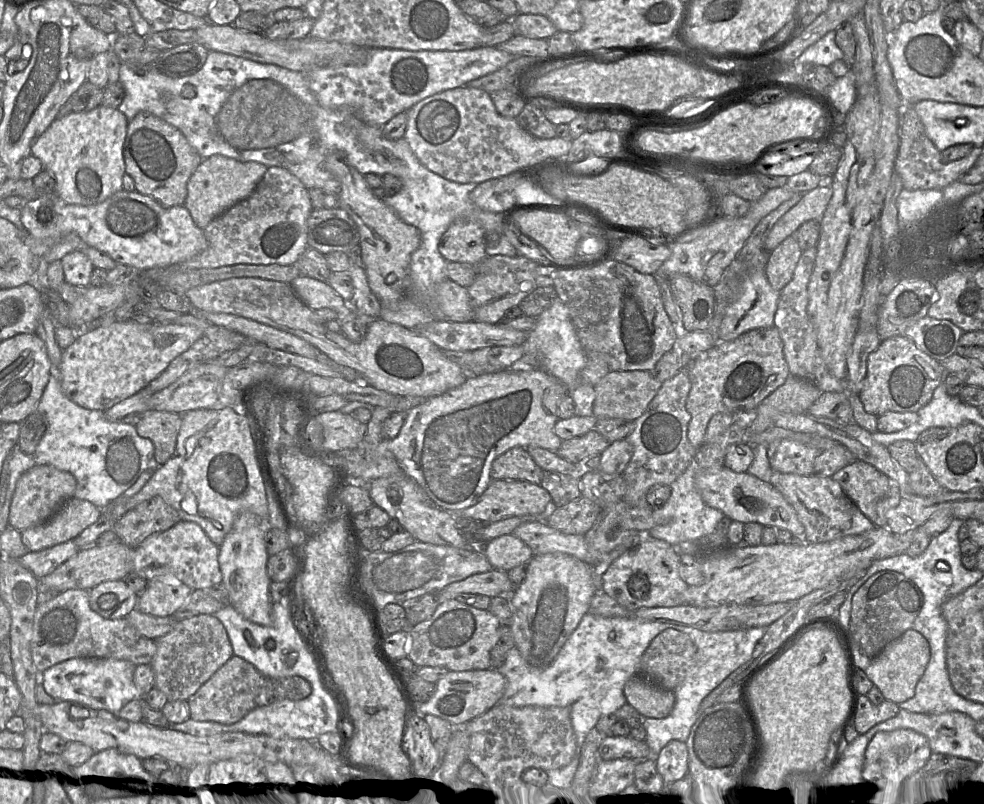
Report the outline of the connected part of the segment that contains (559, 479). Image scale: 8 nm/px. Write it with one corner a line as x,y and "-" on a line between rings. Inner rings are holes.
545,472
540,485
551,495
554,507
566,505
582,496
578,475

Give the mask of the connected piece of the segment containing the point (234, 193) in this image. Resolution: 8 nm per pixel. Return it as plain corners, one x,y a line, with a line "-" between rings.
213,155
201,161
187,184
187,197
183,204
199,228
224,213
236,203
246,199
255,190
268,167
258,162
241,162
223,155

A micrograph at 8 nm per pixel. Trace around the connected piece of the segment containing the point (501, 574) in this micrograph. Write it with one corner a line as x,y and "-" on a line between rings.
492,569
484,573
471,575
464,580
453,582
440,592
444,599
454,599
461,593
475,593
490,598
499,595
510,596
515,586
509,579
507,572

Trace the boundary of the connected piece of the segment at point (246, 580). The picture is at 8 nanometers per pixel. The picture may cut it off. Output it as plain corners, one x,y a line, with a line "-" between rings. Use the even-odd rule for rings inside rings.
249,511
241,512
231,530
219,546
218,562
223,576
222,583
229,595
229,604
251,622
271,626
271,579
267,575
269,555
265,546
266,522

